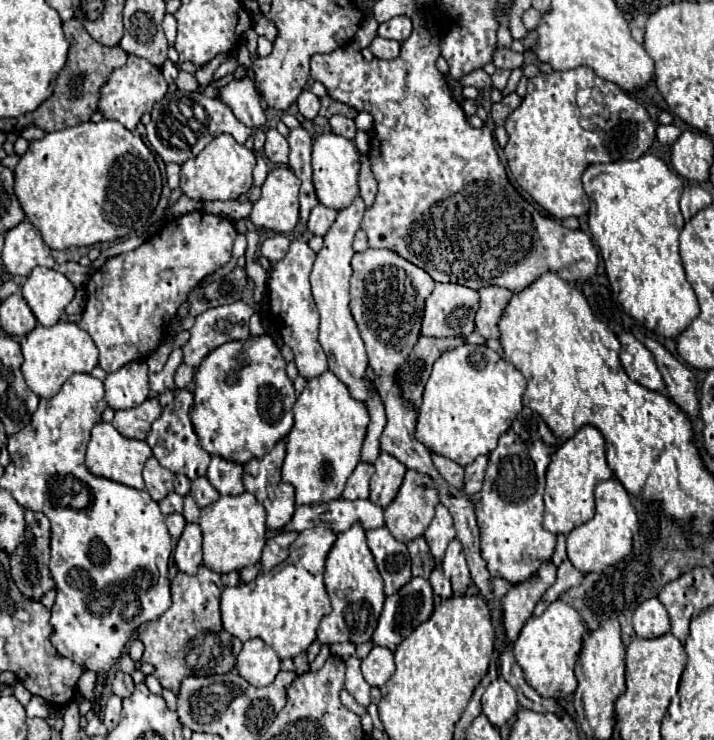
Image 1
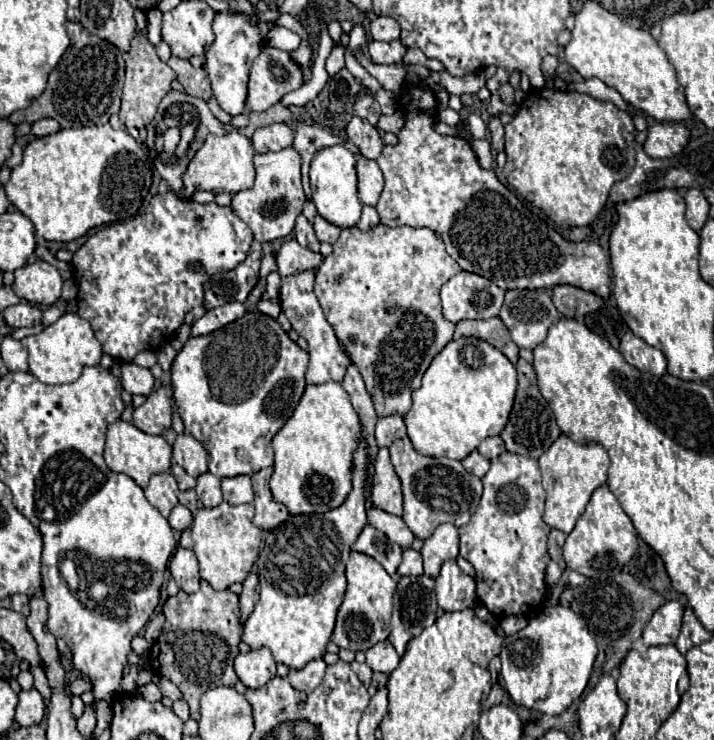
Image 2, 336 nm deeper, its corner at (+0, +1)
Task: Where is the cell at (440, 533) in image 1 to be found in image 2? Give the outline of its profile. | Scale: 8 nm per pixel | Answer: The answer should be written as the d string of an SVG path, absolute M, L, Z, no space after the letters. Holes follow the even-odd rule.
M441 524L435 528L435 532L423 542L421 556L425 564L425 574L429 578L435 578L439 574L439 568L447 560L455 560L459 554L459 534L453 524Z

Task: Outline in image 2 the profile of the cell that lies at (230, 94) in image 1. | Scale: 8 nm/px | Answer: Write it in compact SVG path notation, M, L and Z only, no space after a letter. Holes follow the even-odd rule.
M223 12L215 14L213 20L213 32L215 32L215 42L211 48L205 52L207 58L207 74L213 86L213 96L217 98L219 106L231 114L243 114L245 112L245 100L247 100L247 82L249 82L249 70L253 58L259 56L263 48L263 38L259 36L259 28L249 24L249 16L229 16Z

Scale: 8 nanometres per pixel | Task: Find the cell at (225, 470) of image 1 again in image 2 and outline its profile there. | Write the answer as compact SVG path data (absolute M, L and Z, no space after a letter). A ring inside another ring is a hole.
M231 476L221 480L223 500L229 504L247 504L253 502L253 488L249 476Z

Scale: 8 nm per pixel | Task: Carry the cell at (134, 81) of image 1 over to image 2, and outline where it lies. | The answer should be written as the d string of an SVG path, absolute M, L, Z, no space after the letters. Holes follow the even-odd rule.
M135 8L135 22L137 22L137 30L135 30L135 38L131 40L131 48L123 54L125 58L125 84L123 84L123 98L121 98L121 110L119 110L119 120L131 128L143 128L149 126L149 122L153 120L159 102L163 100L163 96L171 90L171 82L175 80L173 70L159 60L159 56L155 54L153 44L147 40L145 30L147 30L147 20L145 20L145 12L141 12L139 8Z

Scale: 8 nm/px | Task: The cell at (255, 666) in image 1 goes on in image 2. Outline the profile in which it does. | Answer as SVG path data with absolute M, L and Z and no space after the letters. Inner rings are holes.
M269 648L249 650L235 658L235 672L247 688L261 688L275 676L275 660Z

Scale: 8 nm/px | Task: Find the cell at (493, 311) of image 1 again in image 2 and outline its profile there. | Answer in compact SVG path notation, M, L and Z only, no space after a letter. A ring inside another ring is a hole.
M507 290L505 292L505 302L499 312L501 322L509 328L511 340L519 348L529 348L533 350L537 344L541 344L547 336L547 330L553 322L557 322L561 316L557 308L551 302L551 296L545 290Z

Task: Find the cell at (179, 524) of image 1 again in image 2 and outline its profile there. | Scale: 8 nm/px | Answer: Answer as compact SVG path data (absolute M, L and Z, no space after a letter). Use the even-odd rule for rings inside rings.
M175 506L173 508L173 512L171 512L171 516L169 516L169 526L173 528L173 530L185 530L185 528L189 528L191 526L191 522L193 522L193 518L191 518L191 512L185 508L185 506Z

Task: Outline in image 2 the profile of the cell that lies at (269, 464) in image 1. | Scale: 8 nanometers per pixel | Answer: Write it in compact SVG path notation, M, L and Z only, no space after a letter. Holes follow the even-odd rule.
M263 468L251 476L253 490L255 490L253 524L257 524L261 530L273 530L277 528L277 524L283 524L289 518L289 512L285 512L285 506L275 502L271 496L271 490L269 490L271 474L273 474L273 468Z

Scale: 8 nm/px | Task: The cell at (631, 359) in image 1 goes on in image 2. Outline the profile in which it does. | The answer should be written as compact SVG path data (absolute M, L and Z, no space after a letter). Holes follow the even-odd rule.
M625 332L621 338L619 352L623 358L641 372L649 372L653 376L663 376L667 372L667 358L659 348L649 346L643 338L635 336L633 332Z

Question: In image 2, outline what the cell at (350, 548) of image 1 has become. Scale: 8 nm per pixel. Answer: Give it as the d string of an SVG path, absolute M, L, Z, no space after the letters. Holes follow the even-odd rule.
M351 552L347 562L347 592L343 598L343 604L337 612L337 624L331 636L331 642L335 642L339 648L347 650L363 650L367 652L377 642L383 642L389 636L389 616L391 616L391 602L395 592L395 578L391 578L377 560L371 556L361 556L361 552Z

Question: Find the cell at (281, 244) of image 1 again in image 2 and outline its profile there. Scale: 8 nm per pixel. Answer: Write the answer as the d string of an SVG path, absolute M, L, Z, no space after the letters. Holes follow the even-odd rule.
M293 238L293 240L285 240L281 244L281 248L275 254L275 260L277 260L279 276L285 278L285 276L291 276L291 274L299 274L299 272L305 272L305 270L319 268L319 264L323 262L323 256L303 248Z

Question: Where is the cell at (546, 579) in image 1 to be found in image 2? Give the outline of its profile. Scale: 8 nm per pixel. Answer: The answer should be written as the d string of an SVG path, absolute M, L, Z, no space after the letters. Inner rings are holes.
M551 560L549 562L549 566L546 568L546 575L545 580L549 587L555 586L557 582L559 581L561 575L563 573L563 570L561 569L561 566L557 564L557 562L554 562Z

